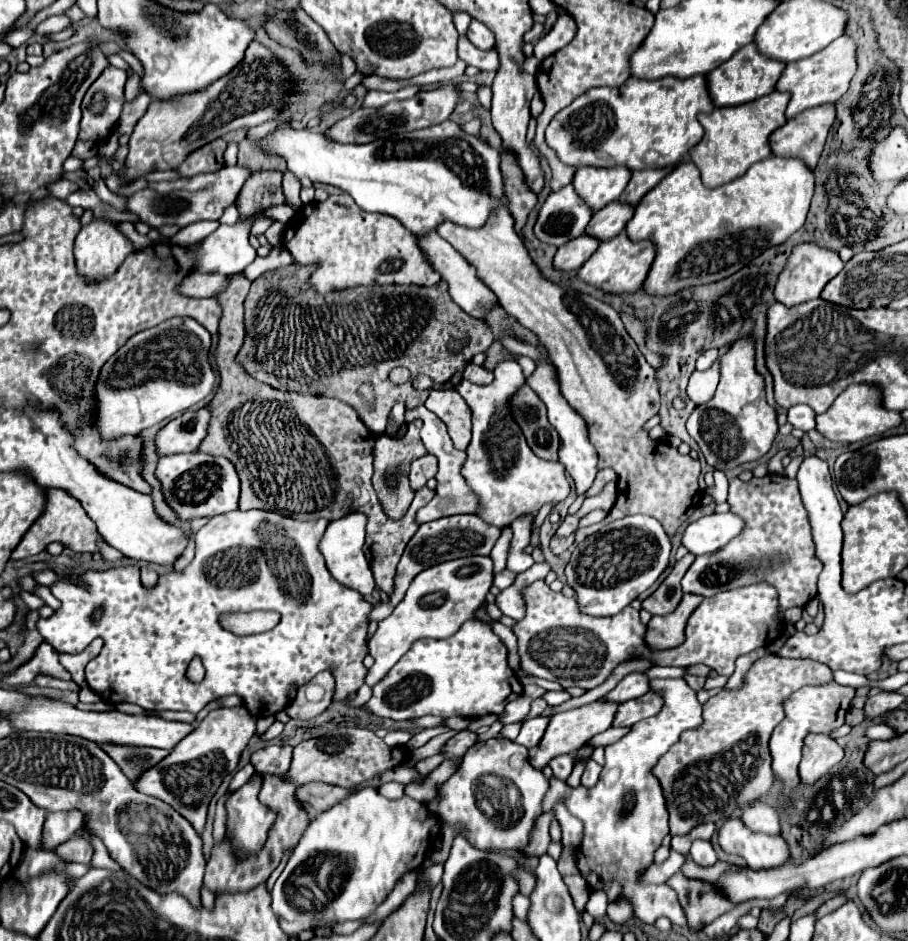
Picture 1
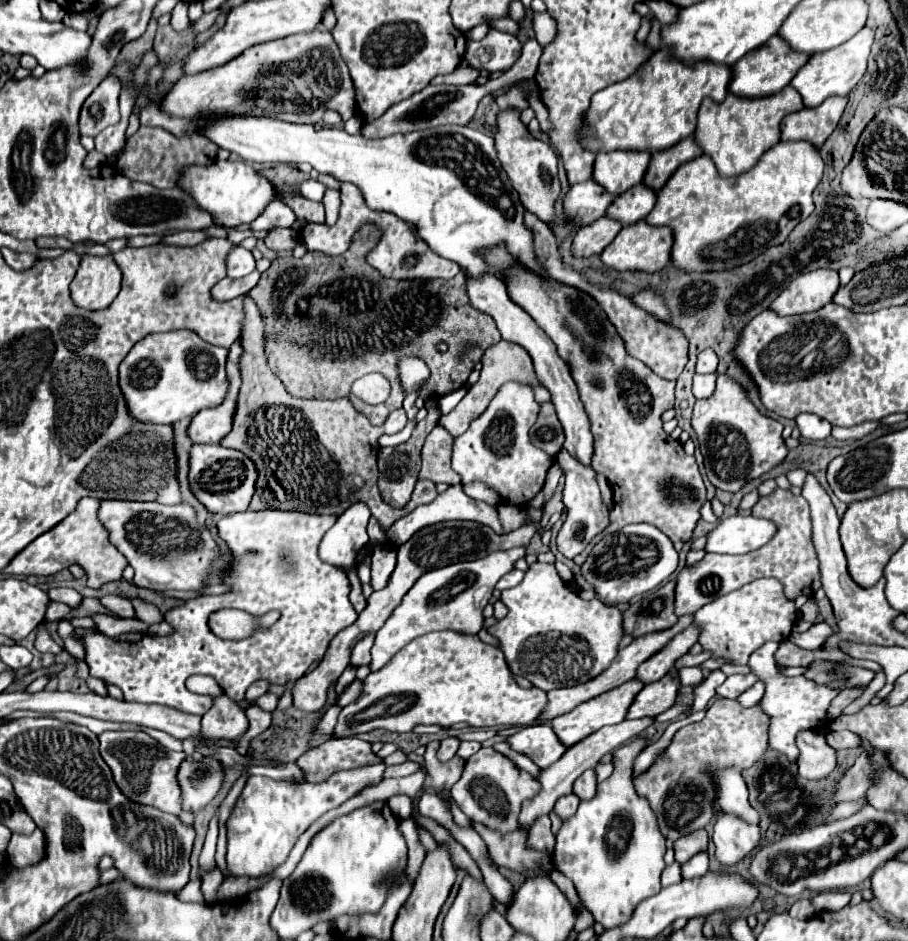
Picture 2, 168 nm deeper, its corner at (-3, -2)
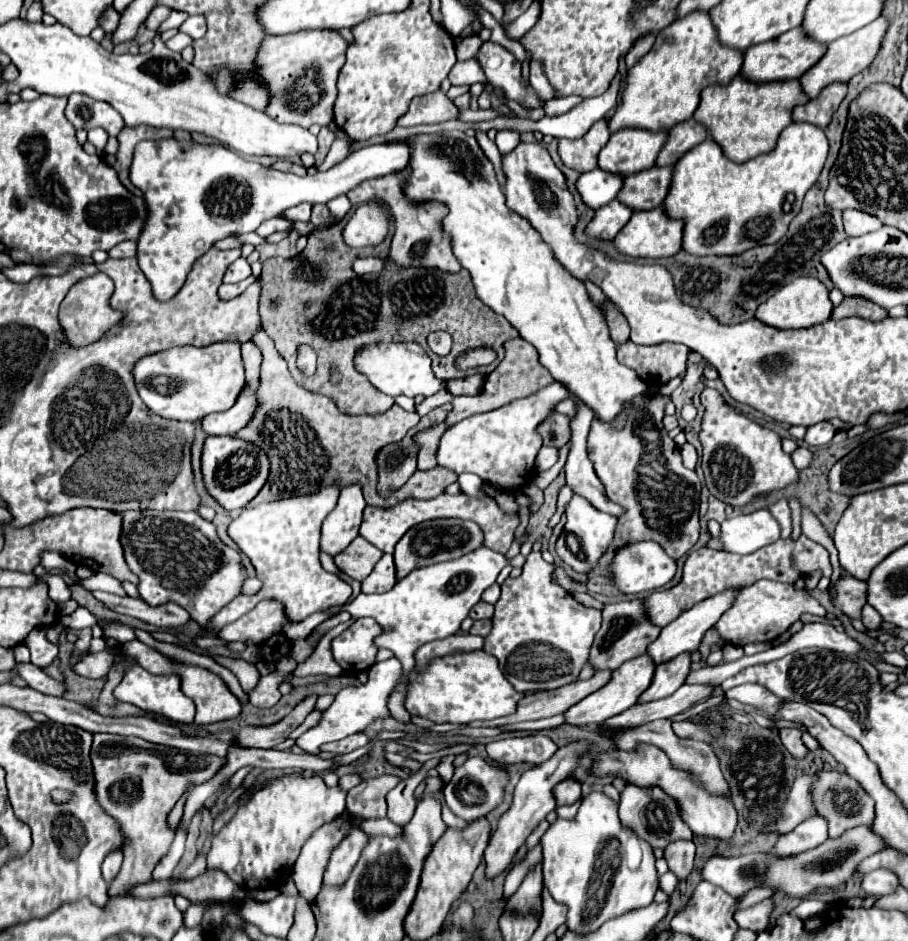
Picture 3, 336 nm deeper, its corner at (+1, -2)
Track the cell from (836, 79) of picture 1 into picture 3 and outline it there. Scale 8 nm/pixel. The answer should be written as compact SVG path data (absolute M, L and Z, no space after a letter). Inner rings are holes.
M878 17L878 19L872 21L870 25L854 31L852 35L842 37L842 39L836 39L834 43L830 43L828 49L826 49L826 53L824 53L824 57L798 79L802 91L804 91L810 99L814 99L814 97L818 97L820 91L822 91L824 87L828 87L830 83L836 83L836 81L838 81L838 83L848 83L856 73L860 73L862 69L866 69L866 67L872 63L874 55L878 53L880 41L882 41L882 37L884 37L884 33L886 33L886 27L888 27L888 21L882 19L882 17Z

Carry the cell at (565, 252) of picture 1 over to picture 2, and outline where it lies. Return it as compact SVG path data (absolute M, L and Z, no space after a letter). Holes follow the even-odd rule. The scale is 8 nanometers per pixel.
M602 215L600 219L596 219L590 225L584 225L572 243L572 249L578 257L590 257L590 255L598 255L606 249L606 245L610 245L610 241L620 233L622 223L618 223L616 219L610 219L608 215Z

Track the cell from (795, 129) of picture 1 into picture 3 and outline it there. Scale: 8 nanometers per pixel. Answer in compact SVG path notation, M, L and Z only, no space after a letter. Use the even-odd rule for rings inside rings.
M832 83L816 99L808 101L806 105L798 105L792 111L792 121L794 123L800 123L800 121L812 123L812 125L824 129L830 123L832 115L836 113L836 109L844 97L846 97L846 85Z

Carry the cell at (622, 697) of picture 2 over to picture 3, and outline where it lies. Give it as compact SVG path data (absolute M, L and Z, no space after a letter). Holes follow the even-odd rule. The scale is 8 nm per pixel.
M640 655L640 657L634 657L634 659L626 661L626 663L622 663L614 671L612 679L602 689L598 689L596 693L588 695L584 701L572 705L564 713L566 723L574 725L574 727L586 727L586 725L592 725L592 723L604 723L608 717L620 715L622 711L626 711L632 705L636 705L636 699L640 697L640 693L648 689L650 681L652 681L652 675L654 675L654 663L650 663L648 655Z

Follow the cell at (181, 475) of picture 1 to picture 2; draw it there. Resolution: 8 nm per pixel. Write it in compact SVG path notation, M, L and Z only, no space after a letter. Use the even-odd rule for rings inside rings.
M194 445L190 451L190 487L192 493L206 505L210 513L230 515L246 511L254 495L254 483L258 471L254 463L242 455L242 451L228 449L222 445Z

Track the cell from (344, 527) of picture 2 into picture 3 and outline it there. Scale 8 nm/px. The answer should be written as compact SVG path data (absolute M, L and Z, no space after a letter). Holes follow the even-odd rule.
M350 485L340 491L336 509L326 517L322 525L320 549L324 553L334 557L342 553L358 537L364 507L366 507L366 501L358 485Z

